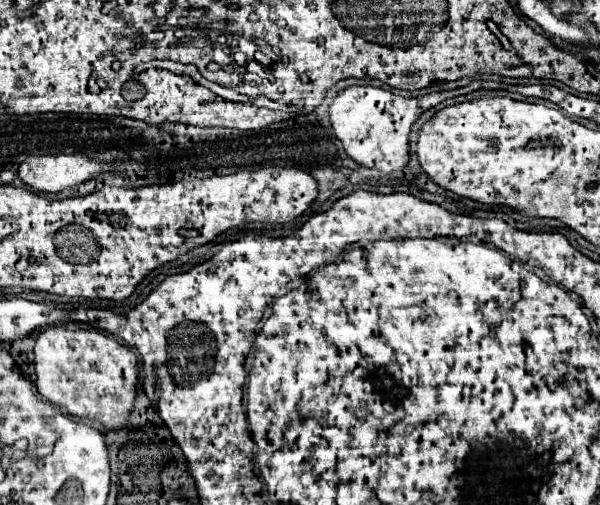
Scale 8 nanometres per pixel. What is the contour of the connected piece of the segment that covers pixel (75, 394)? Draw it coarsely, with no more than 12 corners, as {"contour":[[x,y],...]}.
{"contour":[[95,329],[35,341],[37,391],[107,431],[129,427],[135,353]]}

